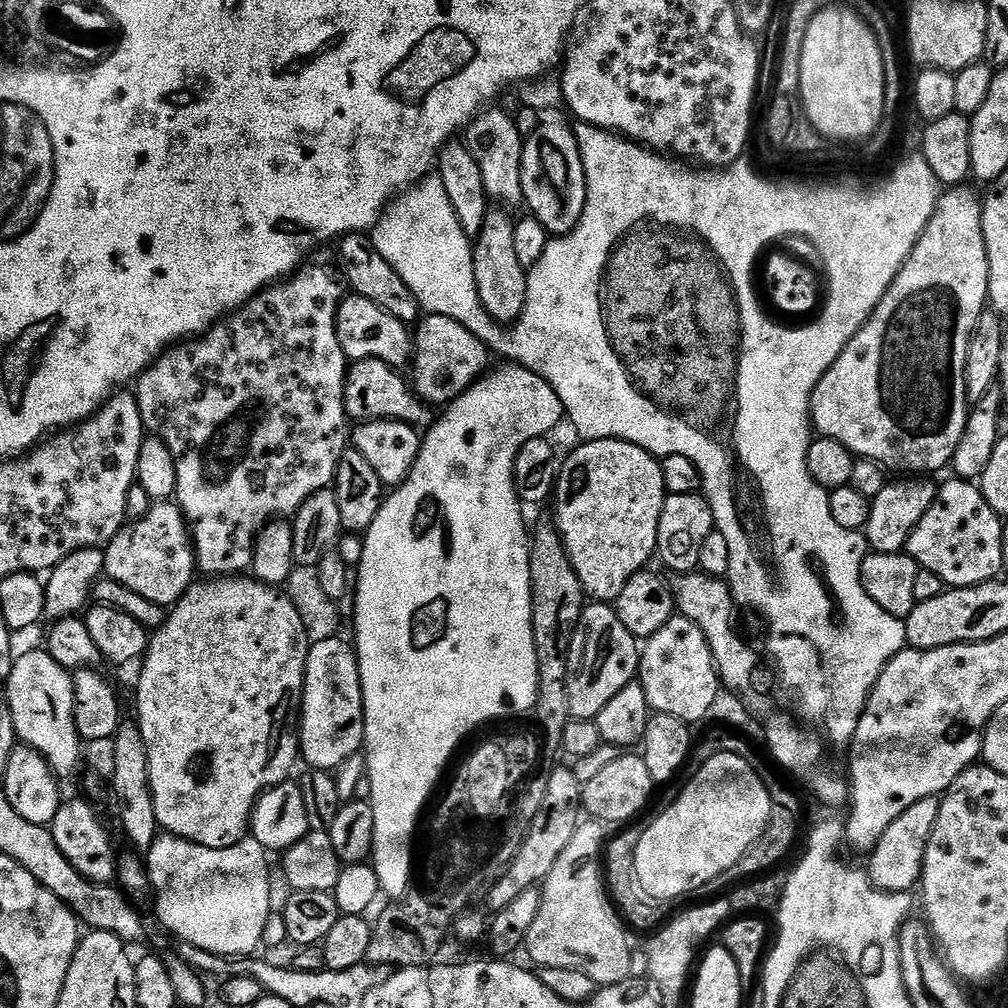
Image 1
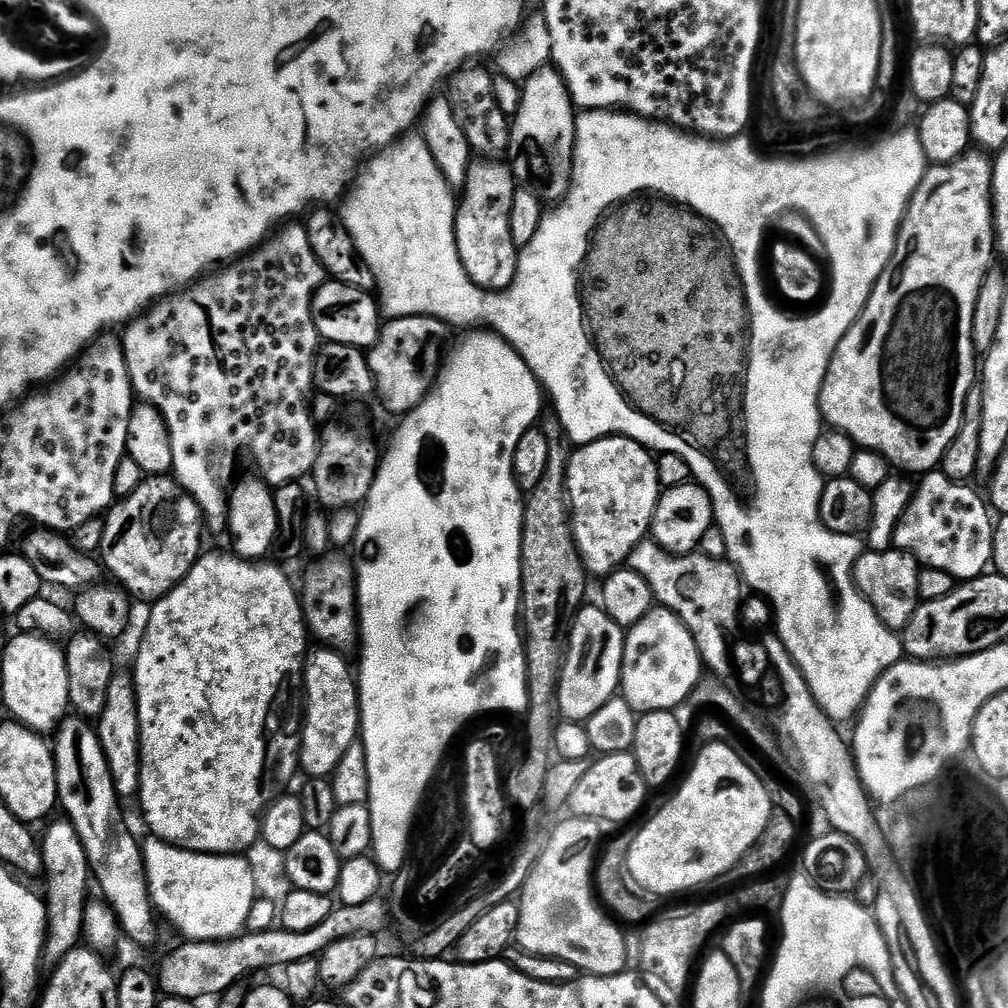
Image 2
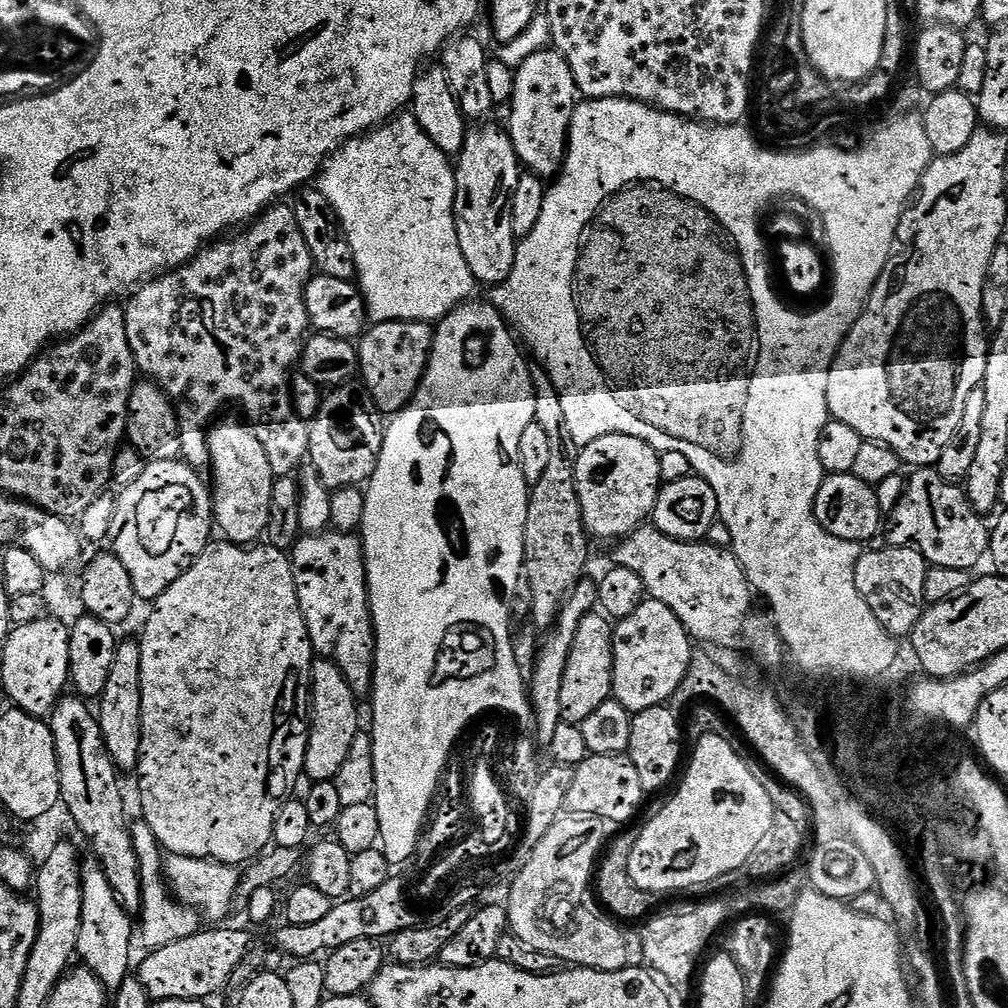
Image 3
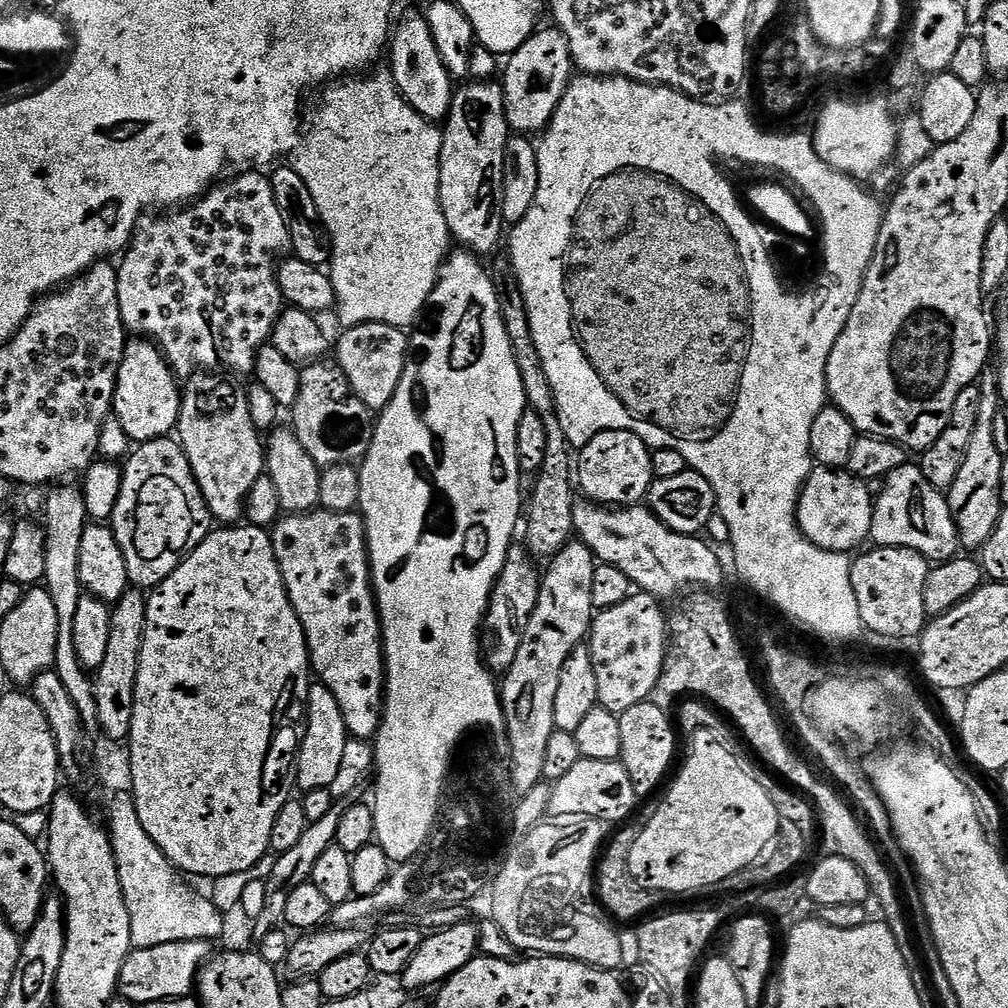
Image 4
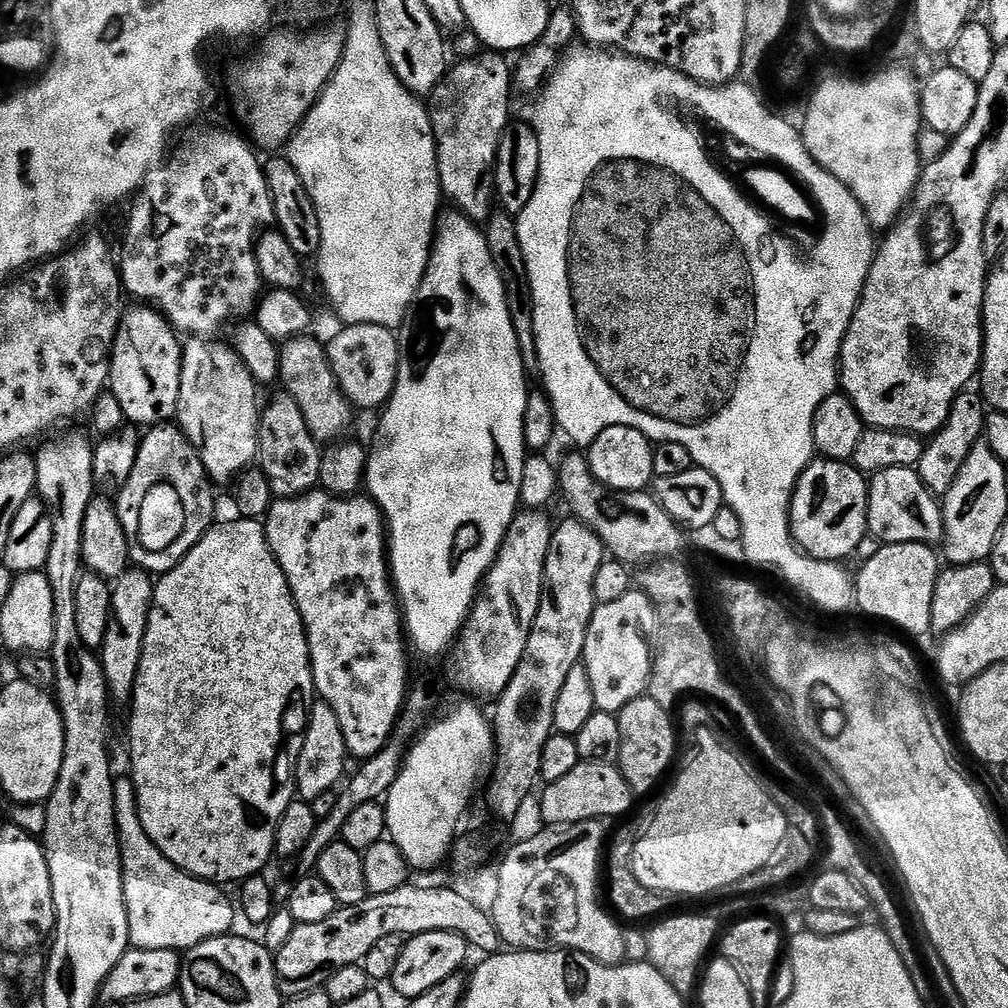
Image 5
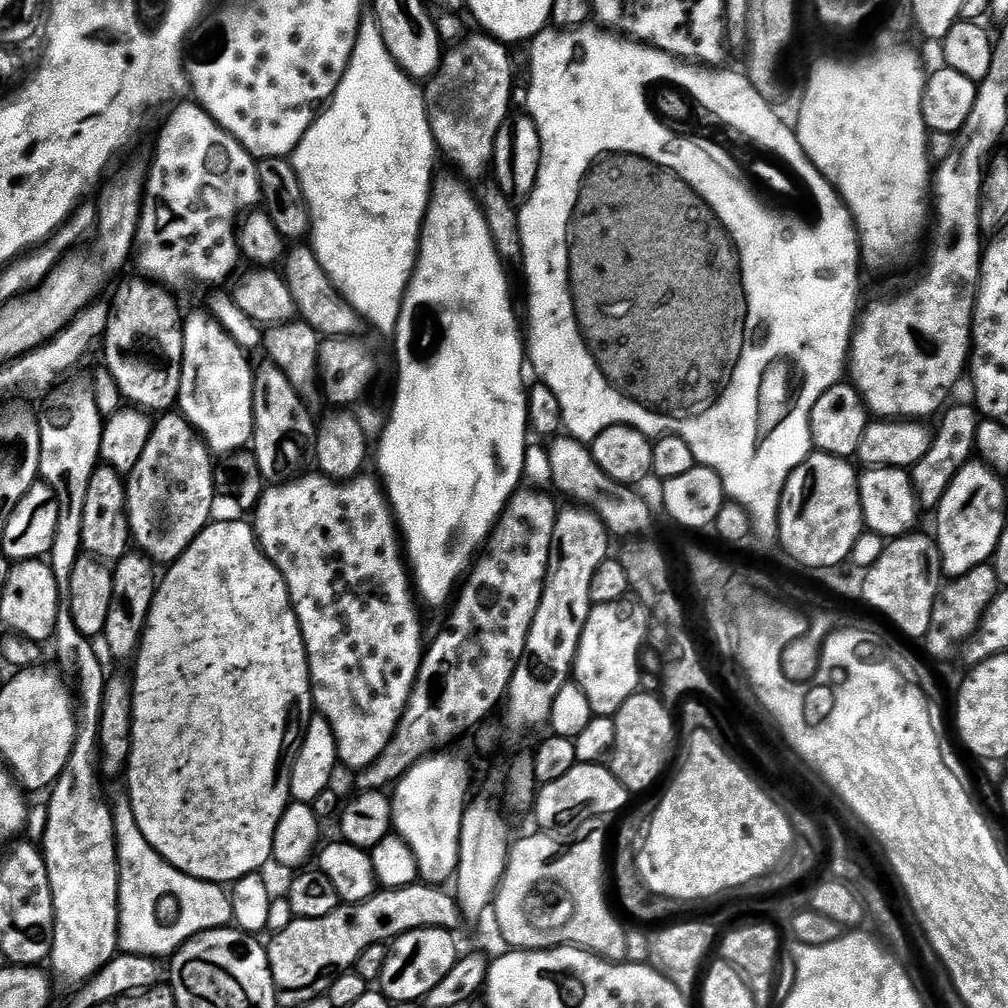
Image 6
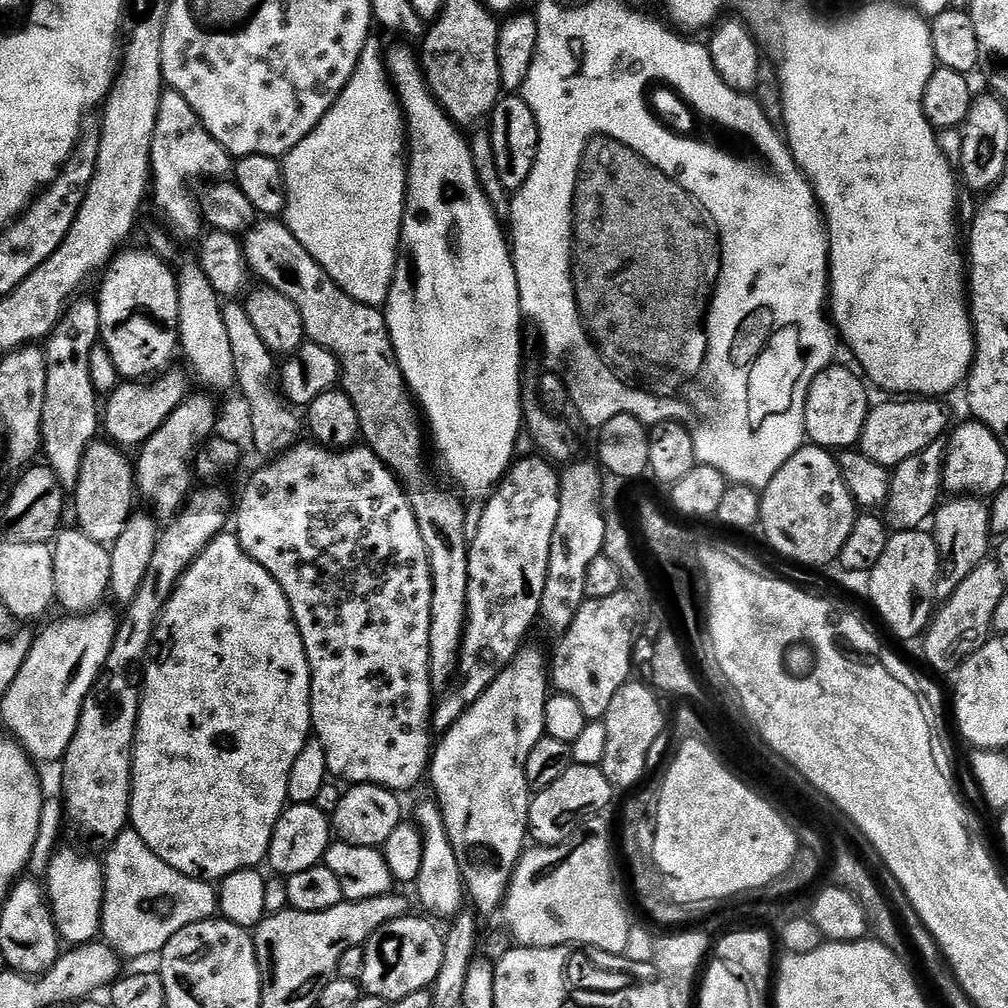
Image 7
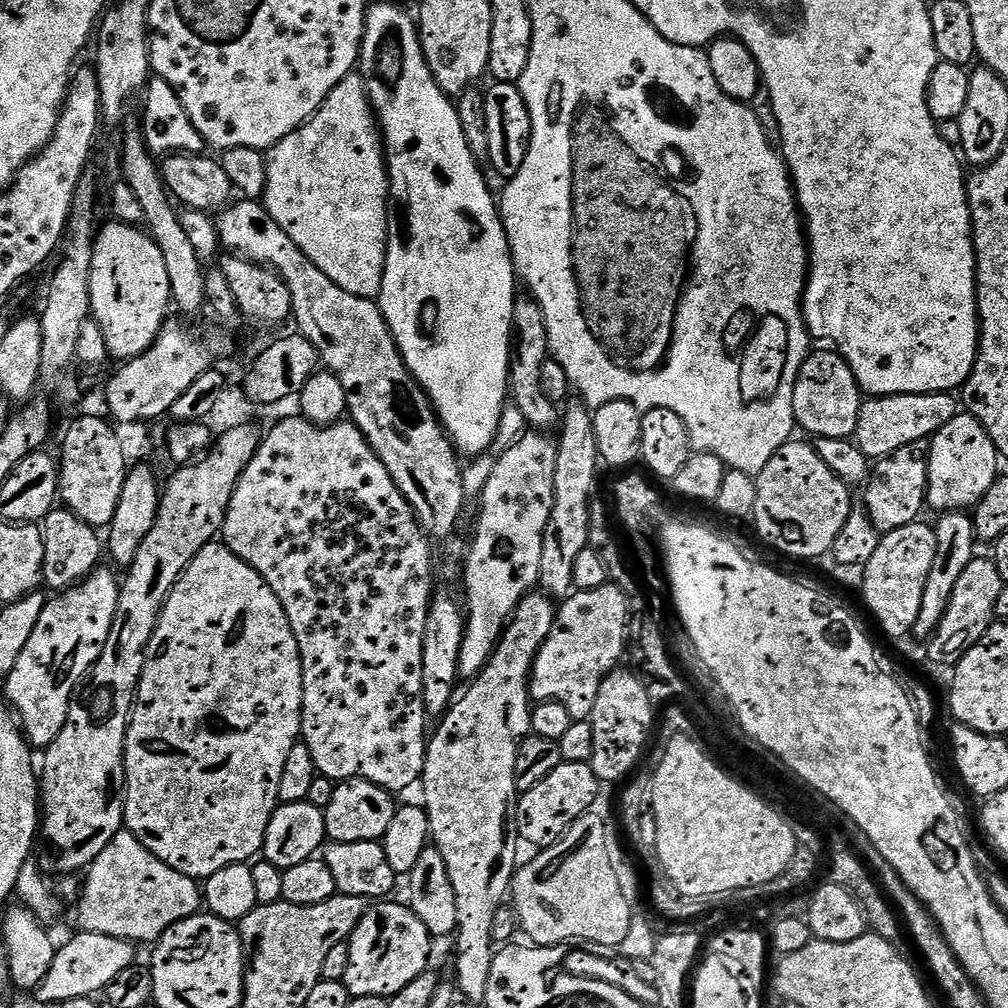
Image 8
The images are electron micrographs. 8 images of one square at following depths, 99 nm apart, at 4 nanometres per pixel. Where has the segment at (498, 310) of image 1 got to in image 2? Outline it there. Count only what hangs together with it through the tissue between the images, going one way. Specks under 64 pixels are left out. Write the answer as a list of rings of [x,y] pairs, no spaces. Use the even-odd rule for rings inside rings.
[[[496,162],[469,173],[466,202],[456,213],[456,245],[466,274],[487,292],[507,293],[516,283],[518,249],[511,234],[510,216],[518,191],[515,176]]]

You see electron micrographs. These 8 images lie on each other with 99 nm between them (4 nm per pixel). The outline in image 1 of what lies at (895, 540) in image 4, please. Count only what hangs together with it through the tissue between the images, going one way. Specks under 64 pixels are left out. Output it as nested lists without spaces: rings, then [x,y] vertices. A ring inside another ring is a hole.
[[[951,478],[939,485],[936,501],[926,510],[922,522],[910,534],[907,555],[915,558],[921,568],[942,578],[945,586],[973,588],[976,584],[995,581],[1003,570],[1006,558],[1002,546],[1006,542],[1001,517],[986,502],[975,483]]]

